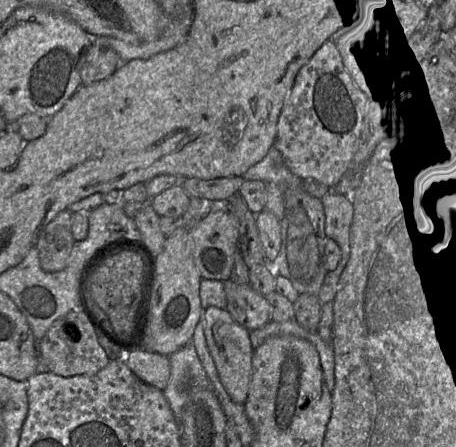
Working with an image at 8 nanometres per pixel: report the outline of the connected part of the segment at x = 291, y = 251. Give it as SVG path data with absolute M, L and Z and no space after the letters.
M273 145L267 154L242 175L243 180L261 180L279 185L284 193L284 213L280 220L281 247L271 264L276 275L287 278L299 293L317 295L327 274L324 247L325 212L322 199L310 195L302 187L302 180L285 164L279 150Z

